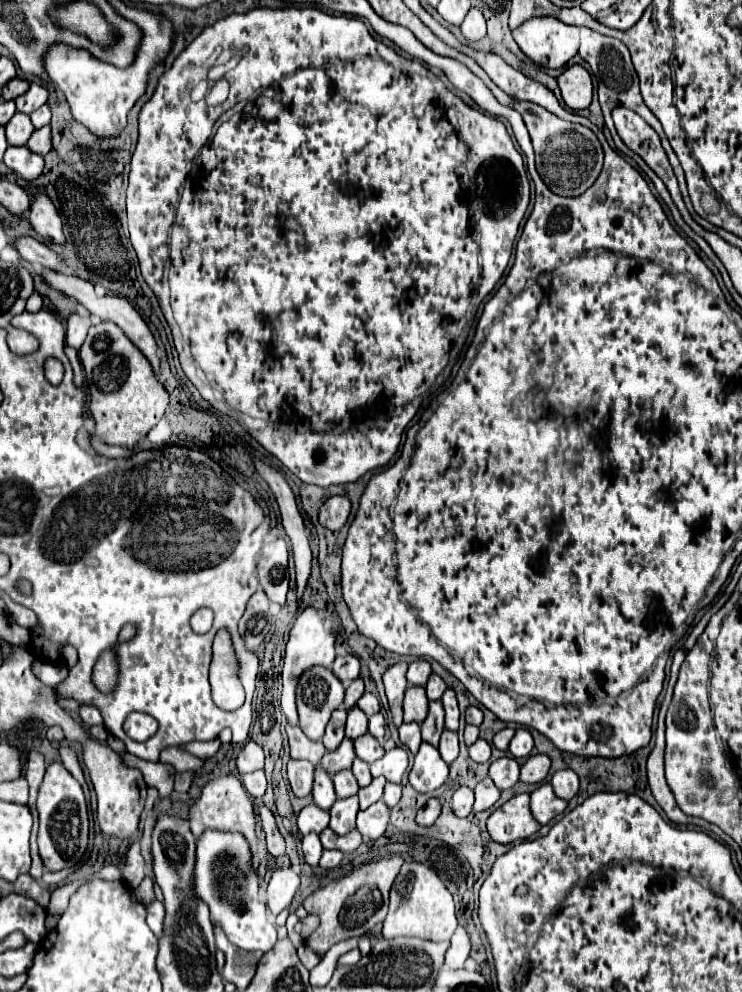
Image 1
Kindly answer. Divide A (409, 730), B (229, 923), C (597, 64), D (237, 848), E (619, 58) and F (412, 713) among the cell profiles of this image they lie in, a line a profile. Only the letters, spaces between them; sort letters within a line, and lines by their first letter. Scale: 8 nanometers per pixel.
A
B D
C E
F

